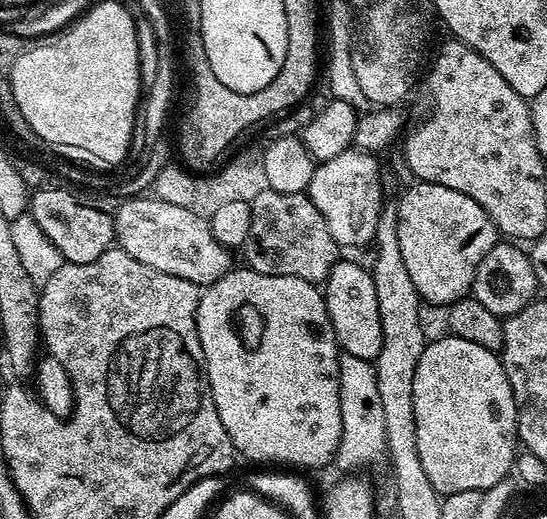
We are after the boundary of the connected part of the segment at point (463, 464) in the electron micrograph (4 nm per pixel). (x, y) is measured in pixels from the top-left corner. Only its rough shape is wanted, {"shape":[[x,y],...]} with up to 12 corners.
{"shape":[[458,335],[415,365],[415,437],[442,497],[519,451],[498,352]]}

